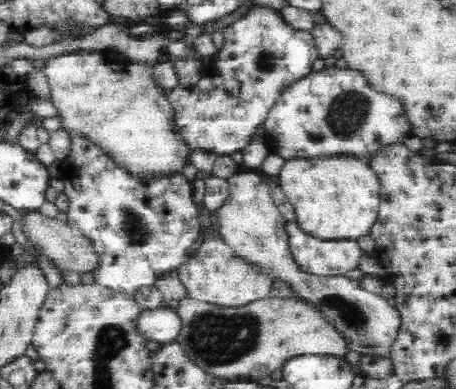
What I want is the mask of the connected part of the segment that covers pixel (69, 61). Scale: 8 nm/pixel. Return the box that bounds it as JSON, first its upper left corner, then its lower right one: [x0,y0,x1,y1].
[43,52,191,173]

